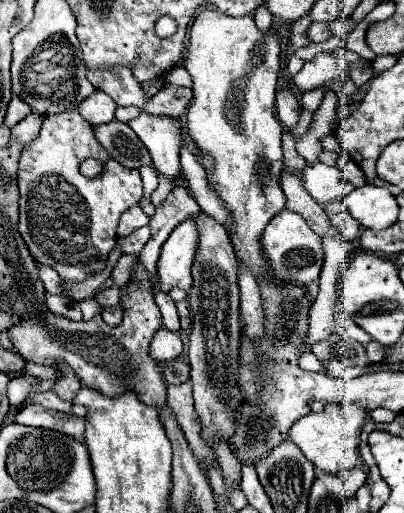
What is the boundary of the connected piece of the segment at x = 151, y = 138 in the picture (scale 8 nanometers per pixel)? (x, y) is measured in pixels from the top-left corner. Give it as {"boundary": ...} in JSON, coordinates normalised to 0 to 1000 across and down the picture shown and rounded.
{"boundary":[[[349,218],[334,234],[319,234],[319,250],[349,269],[379,304],[384,331],[428,351],[443,331],[443,265],[448,234],[428,226],[384,226]]]}

